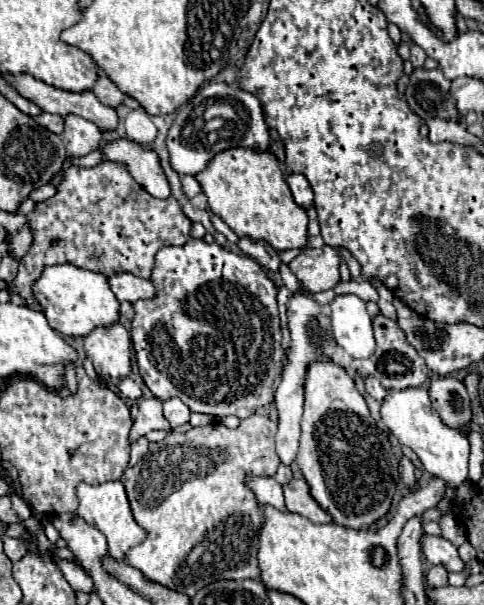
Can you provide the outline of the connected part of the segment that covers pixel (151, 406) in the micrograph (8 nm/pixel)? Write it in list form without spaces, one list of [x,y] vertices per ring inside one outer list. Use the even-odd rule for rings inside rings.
[[[157,398],[139,402],[139,414],[135,418],[135,424],[133,424],[131,436],[129,436],[131,444],[151,430],[171,430],[171,424],[167,424],[167,420],[163,416],[163,402]]]

